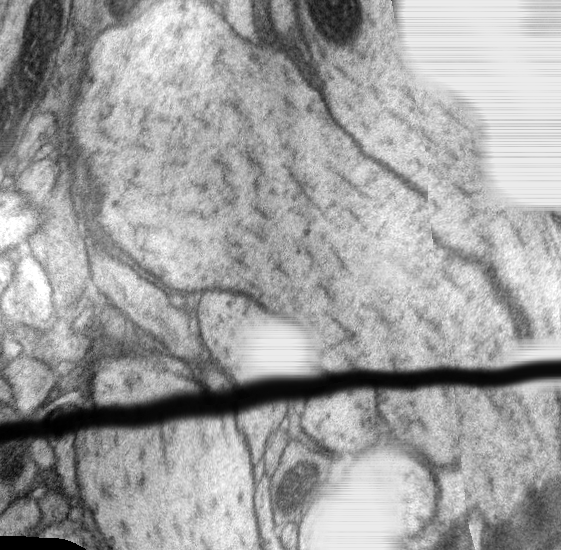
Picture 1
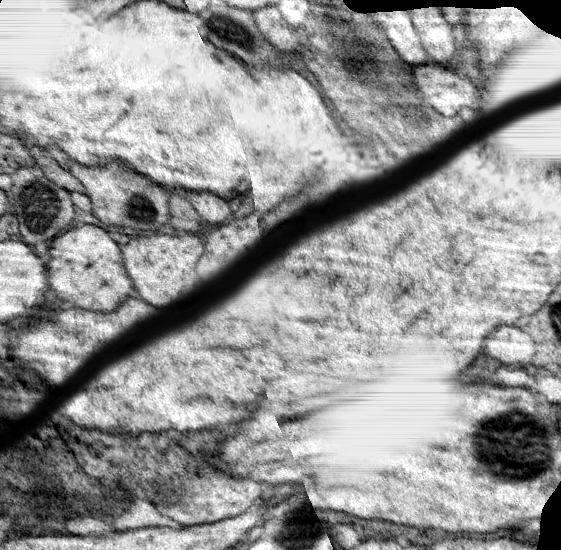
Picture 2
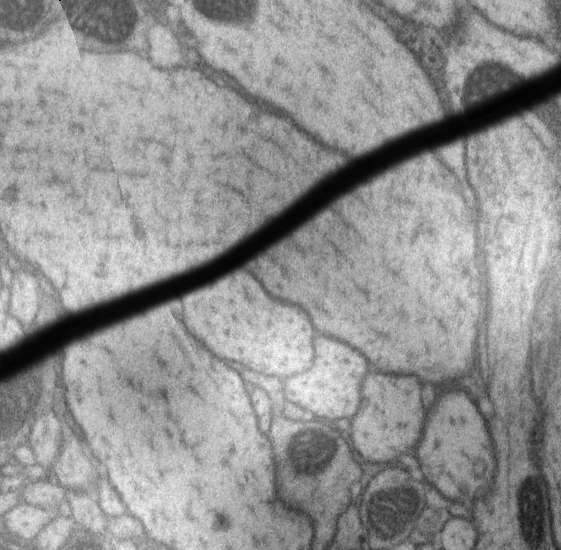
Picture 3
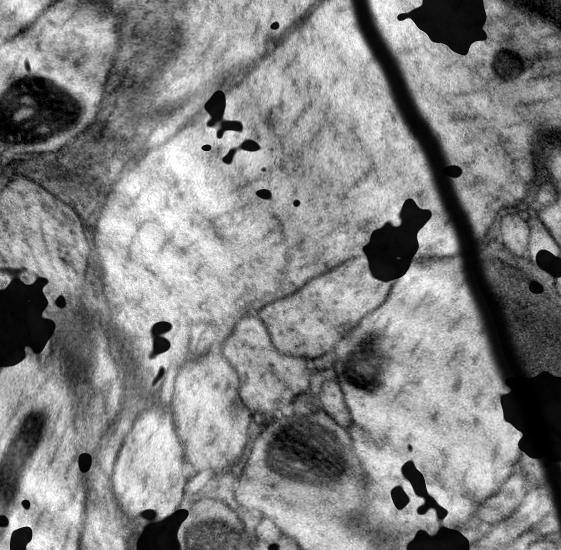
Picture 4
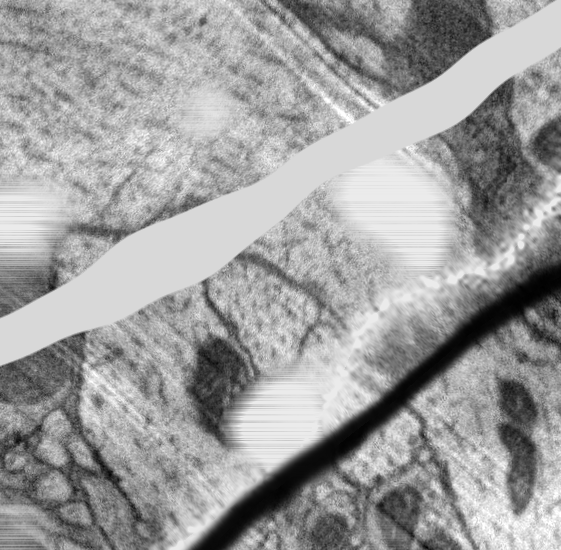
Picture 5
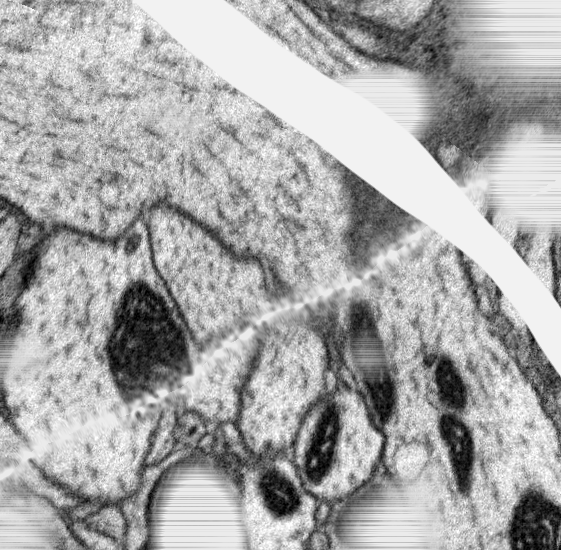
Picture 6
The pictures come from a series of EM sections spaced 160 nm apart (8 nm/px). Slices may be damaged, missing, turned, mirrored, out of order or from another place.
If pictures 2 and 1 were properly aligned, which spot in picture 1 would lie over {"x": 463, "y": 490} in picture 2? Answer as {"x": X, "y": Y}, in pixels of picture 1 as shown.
{"x": 365, "y": 1}

